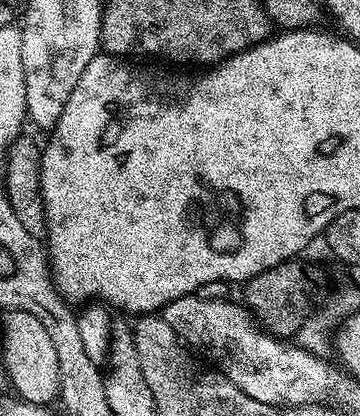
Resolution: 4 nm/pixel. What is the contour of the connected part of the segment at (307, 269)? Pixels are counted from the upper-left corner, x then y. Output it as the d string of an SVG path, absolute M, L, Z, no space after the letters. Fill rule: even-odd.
M303 259L287 260L283 263L259 273L257 277L248 279L242 286L241 301L252 314L256 323L275 338L288 340L292 333L298 334L302 328L302 318L295 311L305 309L309 305L309 297L319 283L321 275L315 265L307 265Z

